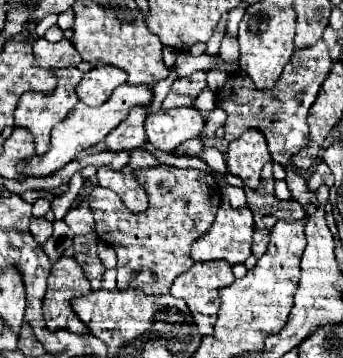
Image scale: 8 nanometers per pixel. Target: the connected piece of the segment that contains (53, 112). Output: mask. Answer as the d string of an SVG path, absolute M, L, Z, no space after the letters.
M56 69L56 77L58 77L58 87L54 89L52 95L24 93L24 97L20 97L20 103L16 107L16 127L24 127L32 133L34 143L36 143L36 155L44 155L50 149L52 127L58 125L60 121L64 121L68 117L68 113L74 109L74 105L78 103L74 87L80 83L82 71L80 69Z

